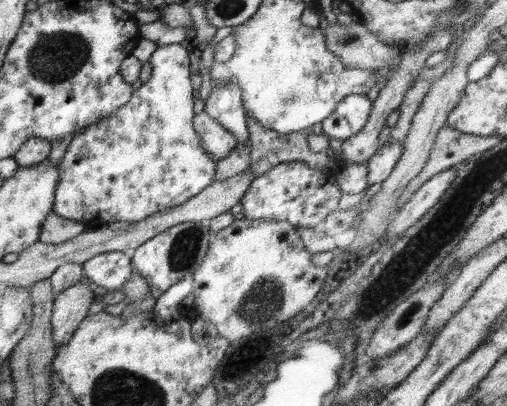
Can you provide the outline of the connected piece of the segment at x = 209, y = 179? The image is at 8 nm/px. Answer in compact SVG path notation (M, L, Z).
M170 44L158 46L149 58L149 61L150 65L152 65L150 79L140 89L134 91L134 95L127 101L127 104L122 105L112 115L85 127L72 138L72 142L67 147L62 161L58 165L58 186L56 186L56 192L54 192L54 204L52 207L56 216L84 223L91 229L112 222L126 221L134 223L142 221L146 217L154 215L154 213L166 211L166 209L186 203L186 201L189 201L192 197L198 195L198 193L202 193L206 186L210 186L214 182L218 161L213 158L213 155L206 152L206 148L203 146L199 133L194 129L193 124L195 100L192 94L194 90L192 90L192 83L190 82L190 74L195 61L193 55L181 44Z

